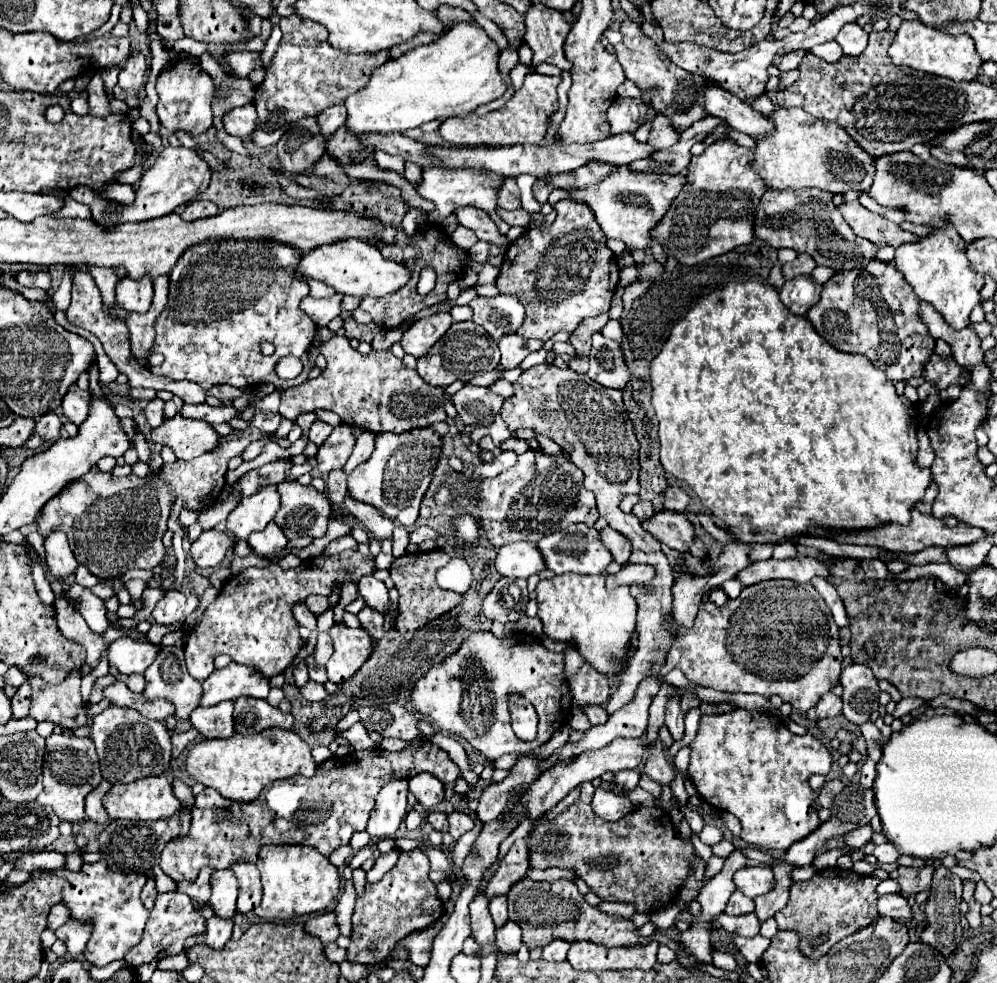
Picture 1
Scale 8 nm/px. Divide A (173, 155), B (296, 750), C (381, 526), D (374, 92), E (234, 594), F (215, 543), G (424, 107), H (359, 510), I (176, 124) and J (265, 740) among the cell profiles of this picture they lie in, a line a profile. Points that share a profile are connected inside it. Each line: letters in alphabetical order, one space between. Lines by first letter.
A
B J
C H
D G
E
F
I

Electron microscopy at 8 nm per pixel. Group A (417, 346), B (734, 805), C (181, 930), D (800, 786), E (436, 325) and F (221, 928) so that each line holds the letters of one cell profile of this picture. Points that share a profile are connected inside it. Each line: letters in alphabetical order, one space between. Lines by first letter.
A E
B D
C
F

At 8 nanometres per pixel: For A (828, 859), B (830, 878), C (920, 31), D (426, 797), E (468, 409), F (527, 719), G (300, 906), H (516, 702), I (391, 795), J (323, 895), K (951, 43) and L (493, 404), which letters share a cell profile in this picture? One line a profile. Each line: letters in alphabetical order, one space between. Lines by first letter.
A
B
C K
D
E L
F H
G J
I

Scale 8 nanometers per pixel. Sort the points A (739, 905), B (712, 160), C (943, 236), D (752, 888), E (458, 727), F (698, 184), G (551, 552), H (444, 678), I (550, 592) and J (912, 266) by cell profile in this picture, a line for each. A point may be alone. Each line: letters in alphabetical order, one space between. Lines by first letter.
A
B F
C J
D
E H
G
I

